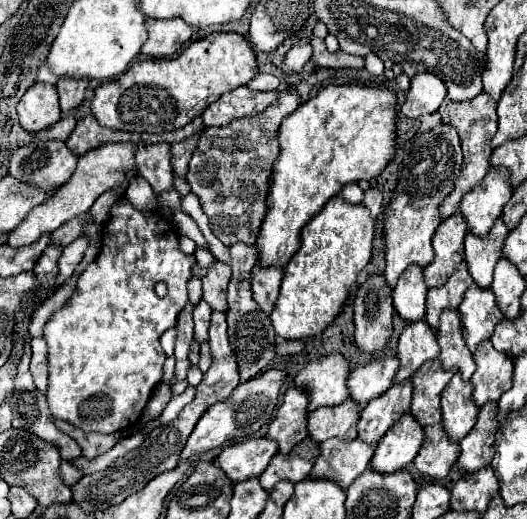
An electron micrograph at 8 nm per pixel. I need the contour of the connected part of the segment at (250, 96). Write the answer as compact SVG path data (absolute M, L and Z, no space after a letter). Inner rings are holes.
M238 86L226 94L222 94L216 102L212 102L204 112L204 126L228 126L234 118L252 116L262 112L278 97L278 90L258 92L248 86Z

